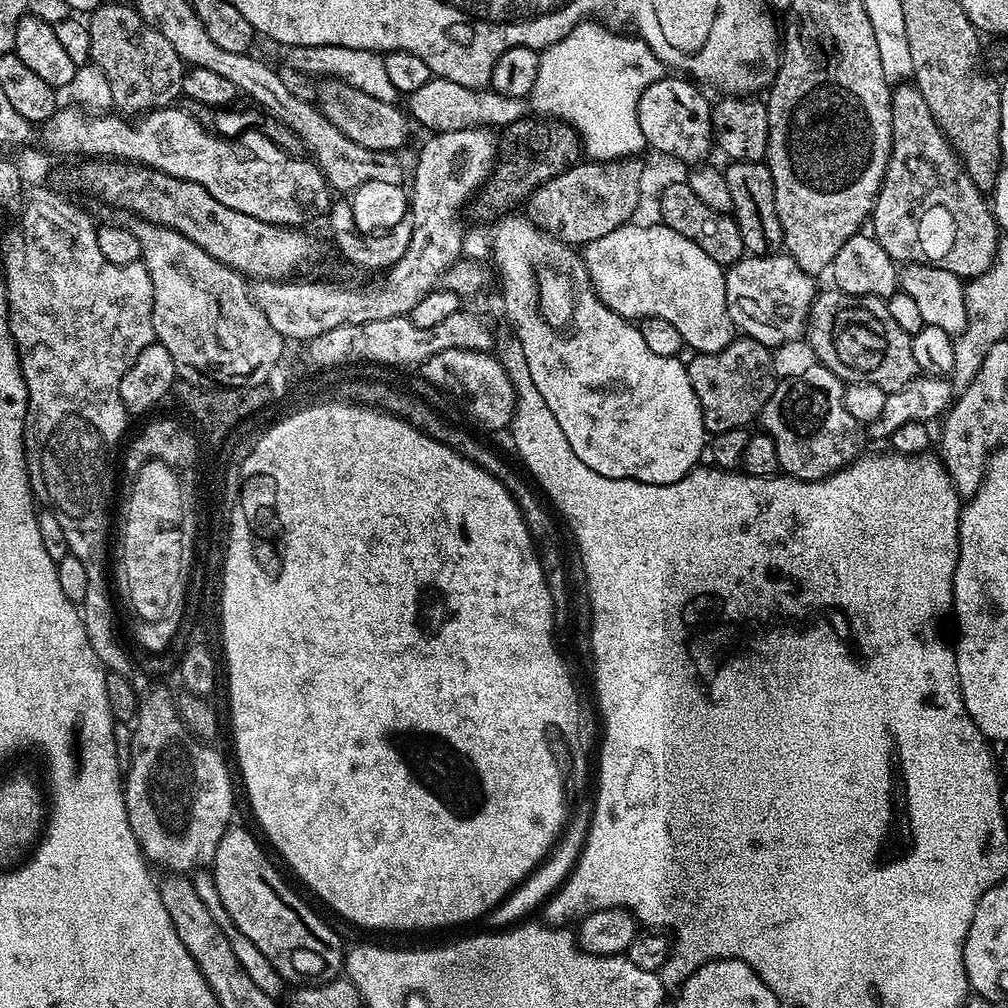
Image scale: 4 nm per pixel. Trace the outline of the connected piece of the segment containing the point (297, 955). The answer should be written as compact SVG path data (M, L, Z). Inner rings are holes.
M229 827L223 838L218 842L218 850L210 865L210 875L218 890L218 898L222 898L222 906L226 906L226 914L238 926L238 930L254 942L270 960L274 970L284 981L292 986L319 986L337 979L344 972L344 957L346 944L340 941L340 936L324 924L324 920L280 877L280 872L268 861L266 853L260 849L260 844L244 828Z

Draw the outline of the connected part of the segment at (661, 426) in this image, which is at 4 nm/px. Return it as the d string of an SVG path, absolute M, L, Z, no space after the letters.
M504 214L492 228L492 260L496 263L496 272L500 275L500 300L504 303L504 316L510 327L516 331L516 340L520 343L520 352L524 355L524 364L528 367L528 376L531 387L542 394L546 406L554 418L558 418L558 426L562 426L562 434L566 434L566 442L570 442L570 450L578 454L584 467L598 470L606 478L619 480L637 480L643 484L673 484L678 482L687 472L701 463L700 455L706 452L706 433L702 422L702 406L698 406L698 398L694 394L694 386L690 386L688 369L683 359L674 356L659 356L646 346L642 339L639 327L631 320L625 320L614 310L610 310L598 298L592 285L590 274L586 270L581 253L575 247L555 240L536 224L528 219L527 215L508 216Z

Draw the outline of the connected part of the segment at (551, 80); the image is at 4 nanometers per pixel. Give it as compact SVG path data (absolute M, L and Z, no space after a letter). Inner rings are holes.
M585 22L580 24L574 30L570 30L570 34L566 34L566 38L562 38L556 44L551 44L549 48L543 49L540 52L540 65L538 66L538 82L534 82L534 90L530 97L532 103L533 113L539 114L544 118L551 118L554 120L563 120L572 125L580 136L580 143L582 145L582 152L589 161L603 162L606 160L623 160L625 158L635 157L636 152L645 151L646 145L644 142L644 135L638 126L638 102L642 98L644 91L649 88L654 82L658 82L665 75L666 69L661 64L659 58L655 56L650 50L650 46L646 46L644 41L637 38L635 35L619 36L616 32L611 32L608 28L603 28L600 22Z

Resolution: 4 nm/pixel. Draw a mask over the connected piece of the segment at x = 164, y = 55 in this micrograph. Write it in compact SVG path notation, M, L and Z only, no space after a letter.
M101 3L100 7L93 10L86 20L90 32L90 54L92 55L91 63L102 70L106 76L106 82L110 82L110 94L112 95L113 105L121 113L147 114L156 111L157 108L166 108L177 103L176 99L181 99L182 89L184 87L184 74L186 65L181 60L179 54L137 14L135 7L124 4Z

